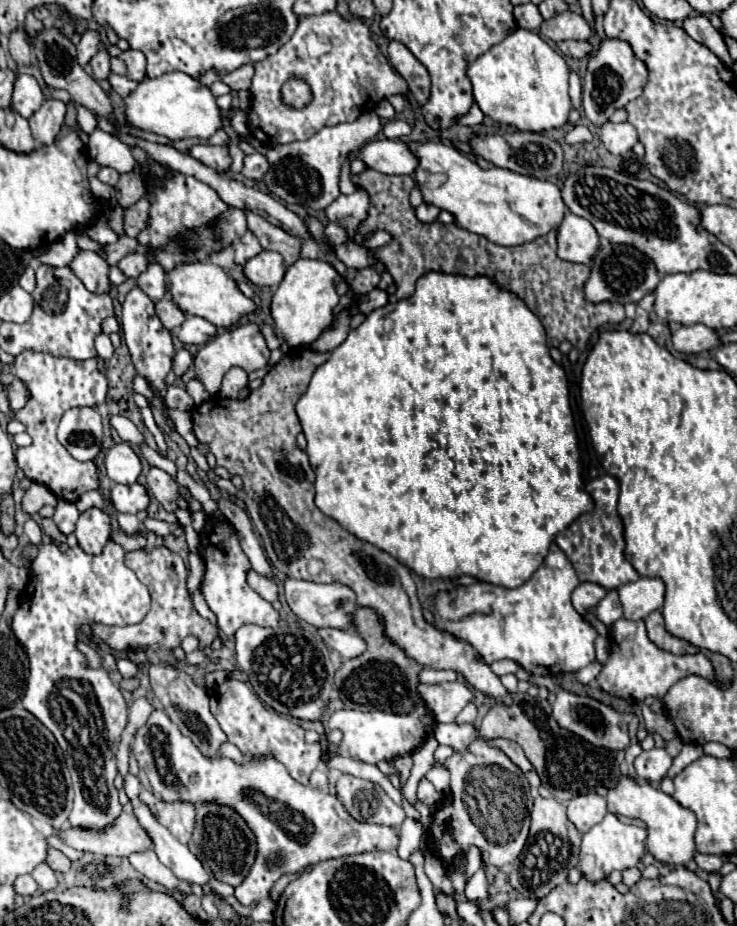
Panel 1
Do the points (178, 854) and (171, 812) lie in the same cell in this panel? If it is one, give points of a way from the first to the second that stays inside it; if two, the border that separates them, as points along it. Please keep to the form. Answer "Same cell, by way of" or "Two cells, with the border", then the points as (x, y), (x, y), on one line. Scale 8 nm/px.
Two cells, with the border (144, 786), (138, 794), (139, 801), (149, 808), (149, 811), (151, 811), (155, 819), (163, 827), (166, 827), (181, 843), (188, 845)

